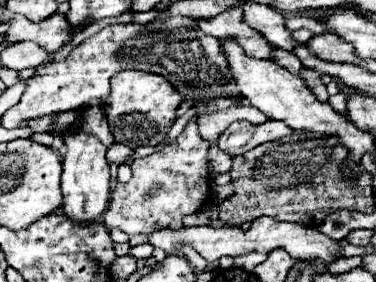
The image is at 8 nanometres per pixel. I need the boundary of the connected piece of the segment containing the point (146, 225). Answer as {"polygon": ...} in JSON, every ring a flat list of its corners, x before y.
{"polygon":[[189,121,183,133,161,151,155,151,143,159,135,159,131,163,131,181,117,183,111,191,109,207,103,213,103,223,107,225,107,229,119,227,129,235,149,235,155,229,181,229,183,217,201,211,211,197,207,149,209,143,201,139,197,123]]}

